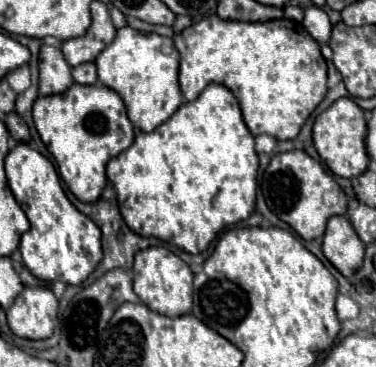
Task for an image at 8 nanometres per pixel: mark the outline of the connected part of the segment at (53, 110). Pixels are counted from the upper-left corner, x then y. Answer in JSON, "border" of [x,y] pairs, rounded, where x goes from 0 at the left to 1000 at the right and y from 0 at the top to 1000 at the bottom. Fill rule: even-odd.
{"border":[[[197,226],[170,253],[101,264],[85,313],[117,395],[144,422],[149,444],[165,450],[176,510],[213,548],[266,542],[282,510],[282,444],[356,384],[356,341],[335,313],[319,259],[277,232]]]}

